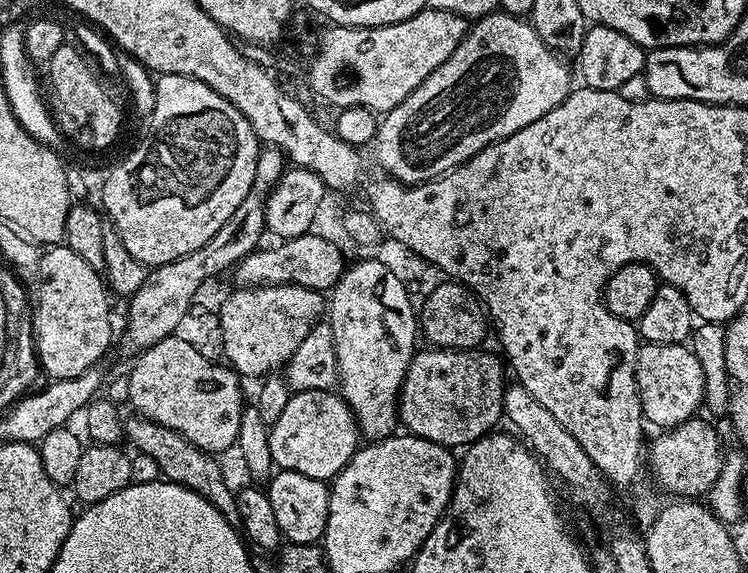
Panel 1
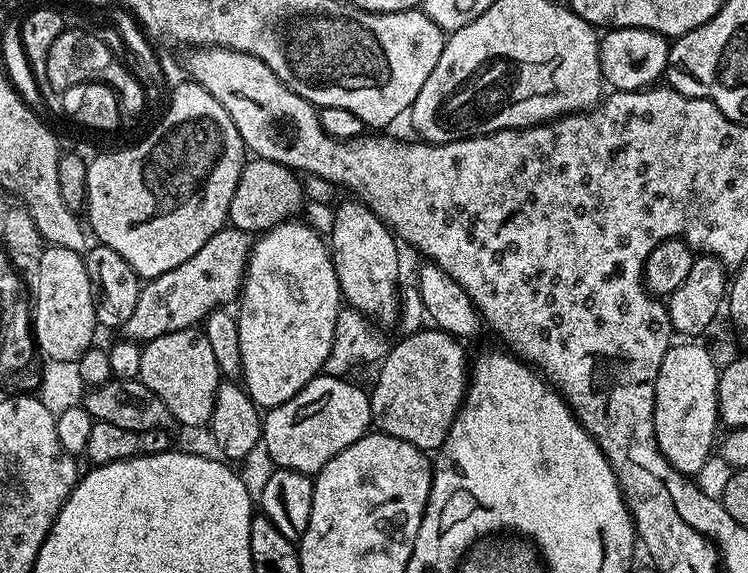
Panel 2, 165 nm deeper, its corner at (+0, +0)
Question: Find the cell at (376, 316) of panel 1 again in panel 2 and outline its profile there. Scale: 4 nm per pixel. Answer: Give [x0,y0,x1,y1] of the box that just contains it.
[330,198,400,325]

